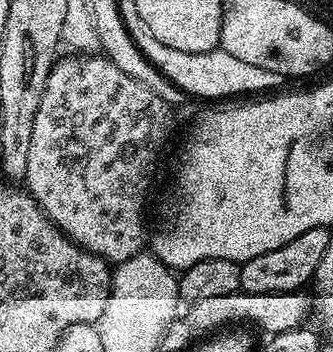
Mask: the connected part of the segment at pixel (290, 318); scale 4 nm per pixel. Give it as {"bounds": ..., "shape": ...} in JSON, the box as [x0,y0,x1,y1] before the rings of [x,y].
{"bounds":[184,288,312,336],"shape":[[[239,288],[228,296],[208,296],[205,300],[189,303],[190,311],[184,314],[186,322],[194,330],[195,335],[210,336],[215,332],[225,331],[233,322],[247,322],[250,326],[259,326],[266,336],[273,336],[280,332],[297,330],[302,322],[312,314],[312,298],[302,290],[289,290],[279,294],[265,294],[264,292],[244,292]]]}

